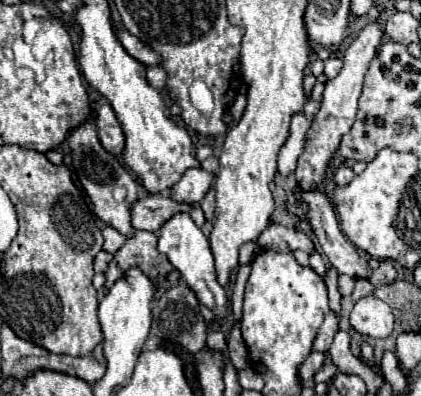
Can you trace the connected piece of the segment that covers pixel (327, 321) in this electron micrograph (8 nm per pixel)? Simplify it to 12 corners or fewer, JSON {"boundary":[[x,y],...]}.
{"boundary":[[334,312],[324,318],[312,352],[326,354],[336,330],[338,318]]}

